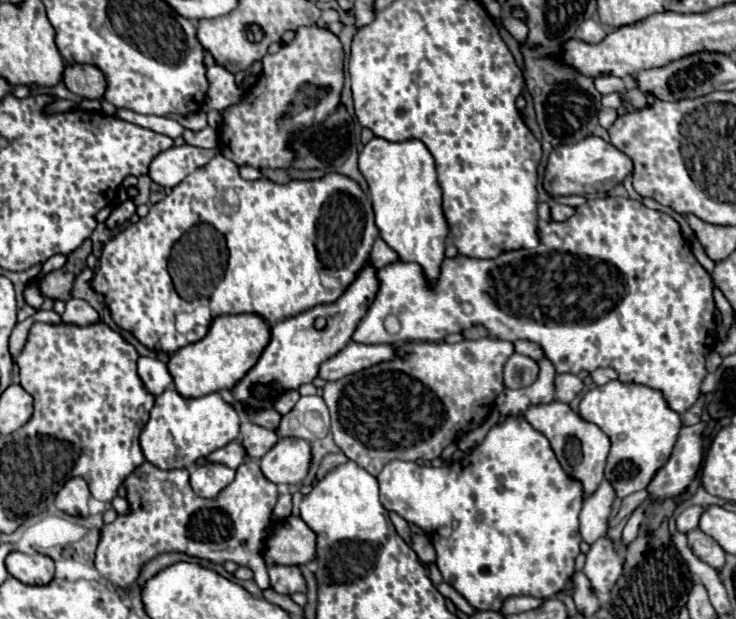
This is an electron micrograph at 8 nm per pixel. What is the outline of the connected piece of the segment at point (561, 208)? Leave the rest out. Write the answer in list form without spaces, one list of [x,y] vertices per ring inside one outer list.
[[[550,203],[550,217],[552,221],[564,221],[568,217],[574,215],[574,209],[568,205],[560,205],[560,203]]]

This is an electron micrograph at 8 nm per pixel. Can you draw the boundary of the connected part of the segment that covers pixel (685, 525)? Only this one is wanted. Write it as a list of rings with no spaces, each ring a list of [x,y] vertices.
[[[698,505],[684,509],[684,511],[676,517],[676,529],[678,529],[680,533],[688,533],[688,531],[696,529],[702,511],[704,511],[704,507],[698,507]]]

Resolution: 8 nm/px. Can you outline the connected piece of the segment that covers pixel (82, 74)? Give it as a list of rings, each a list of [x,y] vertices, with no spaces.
[[[66,65],[62,81],[68,91],[86,99],[102,99],[106,91],[106,79],[94,65]]]

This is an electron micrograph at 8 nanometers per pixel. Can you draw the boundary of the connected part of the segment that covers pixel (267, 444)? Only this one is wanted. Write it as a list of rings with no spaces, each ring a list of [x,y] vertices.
[[[242,417],[242,427],[240,427],[240,443],[246,451],[246,457],[250,459],[260,459],[264,457],[274,443],[278,441],[276,433],[270,429],[264,429],[260,425],[250,423],[246,417]]]

